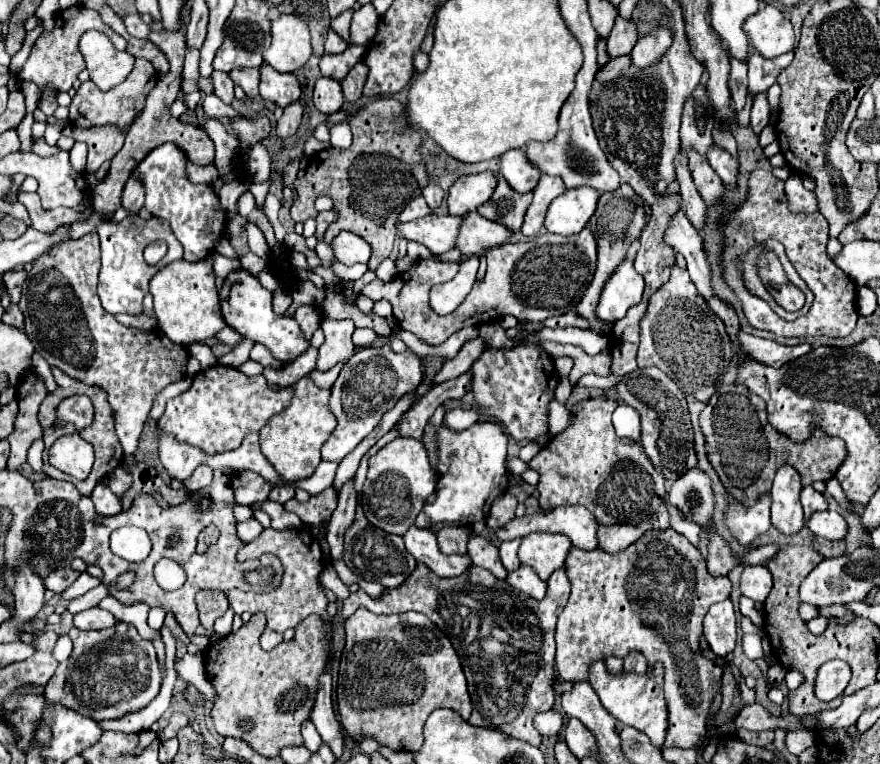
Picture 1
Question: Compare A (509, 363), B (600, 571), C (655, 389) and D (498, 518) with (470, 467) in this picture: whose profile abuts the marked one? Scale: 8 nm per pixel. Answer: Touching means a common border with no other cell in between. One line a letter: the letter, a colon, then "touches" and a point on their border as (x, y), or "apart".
A: touches (501, 426)
B: apart
C: apart
D: touches (491, 504)

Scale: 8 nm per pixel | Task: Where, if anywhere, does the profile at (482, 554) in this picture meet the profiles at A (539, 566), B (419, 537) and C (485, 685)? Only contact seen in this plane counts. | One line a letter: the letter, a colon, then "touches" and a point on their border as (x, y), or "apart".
A: apart
B: touches (470, 557)
C: touches (489, 572)

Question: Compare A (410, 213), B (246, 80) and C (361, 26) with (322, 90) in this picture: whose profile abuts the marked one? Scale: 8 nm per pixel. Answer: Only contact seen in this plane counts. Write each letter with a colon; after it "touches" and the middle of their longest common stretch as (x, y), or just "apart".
A: apart
B: apart
C: apart

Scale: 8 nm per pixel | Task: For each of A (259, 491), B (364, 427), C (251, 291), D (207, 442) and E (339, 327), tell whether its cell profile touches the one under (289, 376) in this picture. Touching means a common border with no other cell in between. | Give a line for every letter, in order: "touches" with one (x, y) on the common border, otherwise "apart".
A: apart
B: apart
C: touches (297, 355)
D: touches (271, 387)
E: touches (316, 359)

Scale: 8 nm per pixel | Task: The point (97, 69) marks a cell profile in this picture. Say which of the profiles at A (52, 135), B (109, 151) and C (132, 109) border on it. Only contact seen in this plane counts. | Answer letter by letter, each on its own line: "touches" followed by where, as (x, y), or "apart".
A: apart
B: apart
C: touches (116, 84)

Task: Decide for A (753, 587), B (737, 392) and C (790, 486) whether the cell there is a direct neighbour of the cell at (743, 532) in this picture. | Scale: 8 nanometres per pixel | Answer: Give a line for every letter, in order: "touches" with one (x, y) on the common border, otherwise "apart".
A: apart
B: touches (744, 504)
C: touches (769, 510)

